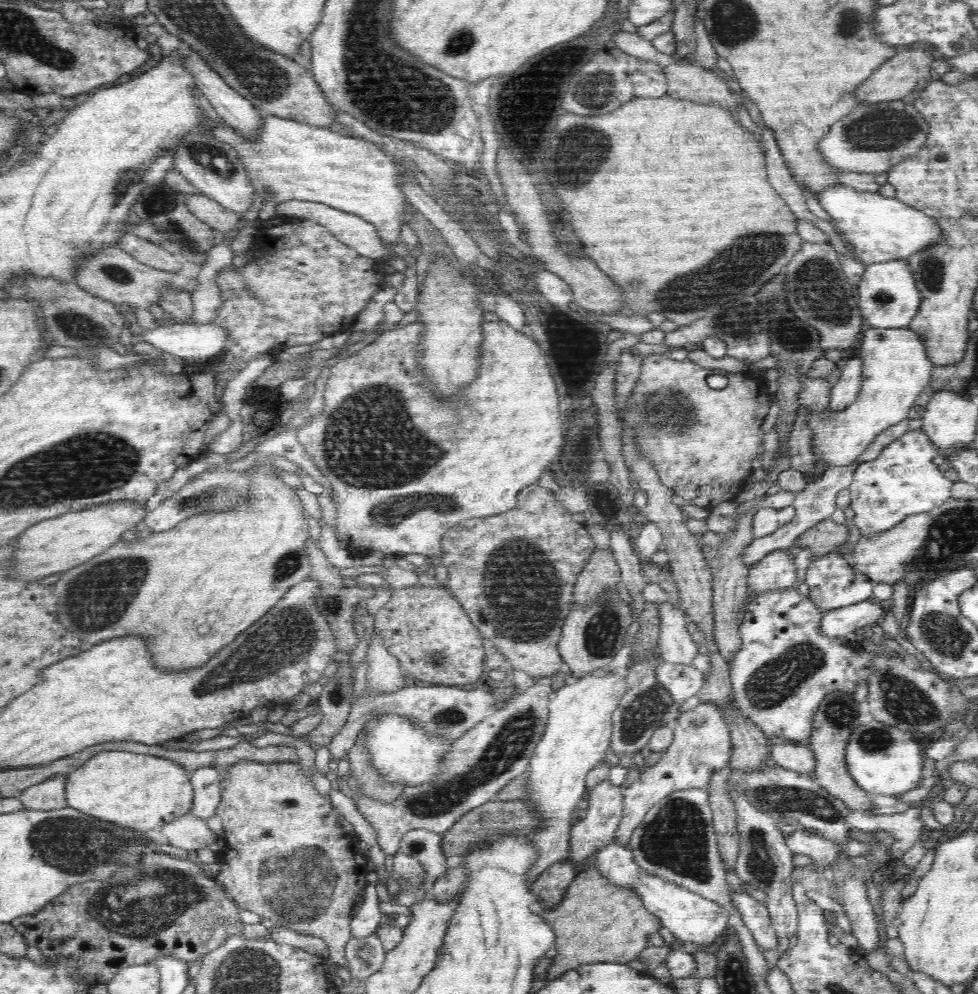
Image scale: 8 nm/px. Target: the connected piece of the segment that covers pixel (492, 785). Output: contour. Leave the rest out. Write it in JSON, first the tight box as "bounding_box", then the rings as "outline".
{"bounding_box":[352,677,558,855],"outline":[[[542,677],[537,679],[535,685],[531,687],[520,688],[515,695],[509,698],[509,701],[494,705],[484,720],[474,725],[460,738],[457,738],[456,742],[452,743],[450,753],[445,755],[444,762],[441,763],[441,770],[433,782],[418,787],[406,787],[402,795],[394,802],[380,803],[360,794],[352,785],[352,789],[357,795],[357,799],[354,801],[358,801],[355,802],[358,811],[376,830],[376,840],[384,854],[395,855],[399,851],[399,842],[402,840],[402,836],[410,830],[425,829],[442,836],[474,808],[487,804],[486,802],[496,801],[499,792],[506,785],[530,771],[530,760],[538,742],[544,736],[544,730],[546,730],[550,697],[557,687],[558,685],[555,685],[550,677]]]}

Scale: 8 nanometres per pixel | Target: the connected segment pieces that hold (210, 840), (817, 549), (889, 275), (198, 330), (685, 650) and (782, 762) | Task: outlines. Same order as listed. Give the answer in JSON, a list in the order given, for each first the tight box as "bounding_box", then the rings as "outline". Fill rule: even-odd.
[{"bounding_box":[160,813,218,854],"outline":[[[190,813],[168,822],[160,830],[164,843],[183,848],[191,854],[209,844],[214,844],[218,838],[208,827],[206,819],[197,818]]]},{"bounding_box":[792,519,848,563],"outline":[[[824,519],[798,536],[792,547],[797,553],[808,548],[812,553],[811,563],[814,563],[822,556],[835,552],[838,546],[844,545],[848,538],[848,529],[844,522]]]},{"bounding_box":[857,259,922,329],"outline":[[[892,259],[866,266],[861,282],[857,285],[858,307],[865,329],[909,327],[922,303],[922,294],[919,293],[913,277],[906,259]]]},{"bounding_box":[133,323,229,364],"outline":[[[208,323],[196,324],[196,326],[175,324],[150,331],[136,329],[133,342],[149,342],[161,351],[190,360],[190,364],[202,364],[202,362],[207,364],[228,342],[229,334],[228,330]]]},{"bounding_box":[657,602,699,665],"outline":[[[668,602],[657,604],[657,609],[660,656],[664,661],[675,665],[692,665],[692,660],[699,652],[698,645],[686,629],[687,615]]]},{"bounding_box":[770,736,815,774],"outline":[[[781,736],[772,737],[770,760],[776,765],[798,772],[811,774],[815,770],[815,755],[807,743],[786,741]]]}]

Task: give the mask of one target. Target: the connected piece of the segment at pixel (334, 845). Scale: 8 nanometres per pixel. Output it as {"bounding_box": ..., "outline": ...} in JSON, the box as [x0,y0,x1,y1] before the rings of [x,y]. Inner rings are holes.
{"bounding_box":[215,760,372,969],"outline":[[[240,760],[226,770],[224,791],[216,812],[222,819],[222,837],[226,844],[215,880],[224,886],[227,896],[244,910],[255,912],[300,934],[322,938],[329,946],[329,958],[334,964],[349,969],[345,946],[353,937],[350,911],[364,897],[366,886],[372,880],[359,842],[352,838],[348,828],[338,822],[333,806],[320,795],[299,764]]]}

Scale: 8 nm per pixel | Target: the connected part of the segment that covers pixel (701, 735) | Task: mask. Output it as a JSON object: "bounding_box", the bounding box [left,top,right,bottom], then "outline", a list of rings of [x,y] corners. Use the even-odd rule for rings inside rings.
{"bounding_box":[614,702,733,847],"outline":[[[699,702],[697,706],[682,713],[673,722],[673,742],[667,748],[658,763],[641,773],[640,779],[624,789],[623,814],[620,827],[614,834],[617,845],[625,847],[632,838],[632,833],[645,815],[662,798],[672,795],[678,790],[690,788],[705,789],[712,776],[723,770],[729,764],[733,754],[730,727],[718,705],[714,703]],[[702,718],[703,723],[694,725],[694,719]]]}

